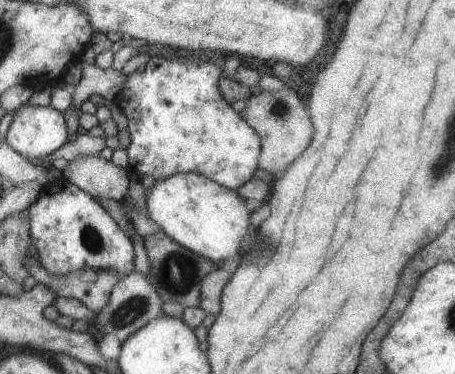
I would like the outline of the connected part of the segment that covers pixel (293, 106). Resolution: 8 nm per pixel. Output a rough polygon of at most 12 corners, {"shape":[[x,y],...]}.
{"shape":[[285,85],[241,113],[261,138],[259,168],[284,173],[312,141],[311,115]]}

